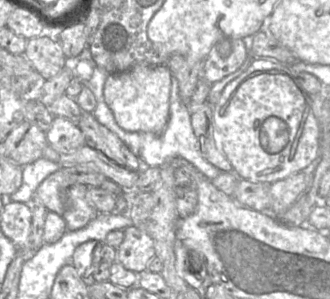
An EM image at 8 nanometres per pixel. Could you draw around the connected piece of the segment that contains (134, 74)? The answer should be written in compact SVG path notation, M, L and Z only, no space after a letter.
M137 64L126 71L108 74L103 94L117 124L130 132L161 133L169 119L171 78L167 64Z

